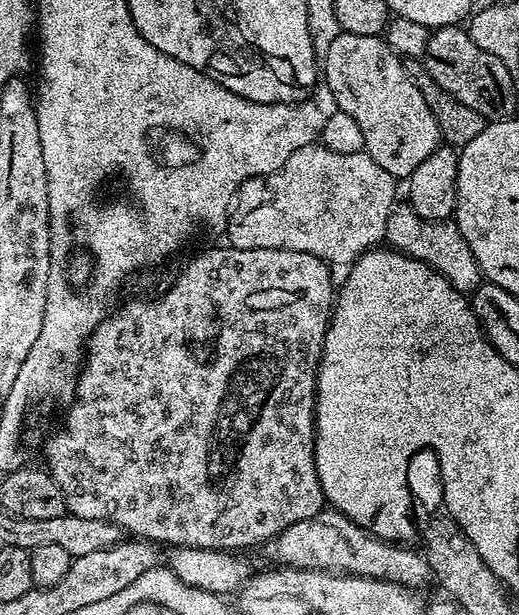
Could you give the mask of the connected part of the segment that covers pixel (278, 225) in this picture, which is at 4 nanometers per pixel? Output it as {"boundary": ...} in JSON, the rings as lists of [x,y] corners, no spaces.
{"boundary":[[[319,142],[290,153],[290,161],[274,174],[267,176],[268,196],[252,207],[241,219],[227,224],[227,246],[238,249],[290,249],[305,251],[323,259],[333,268],[347,268],[365,251],[375,248],[386,233],[386,217],[390,217],[396,199],[397,180],[382,165],[378,165],[363,150],[358,153],[334,153]]]}

